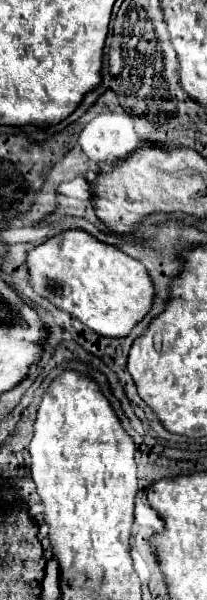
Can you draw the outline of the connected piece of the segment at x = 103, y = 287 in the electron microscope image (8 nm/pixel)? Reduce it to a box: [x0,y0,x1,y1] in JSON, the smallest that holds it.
[27,230,155,336]

